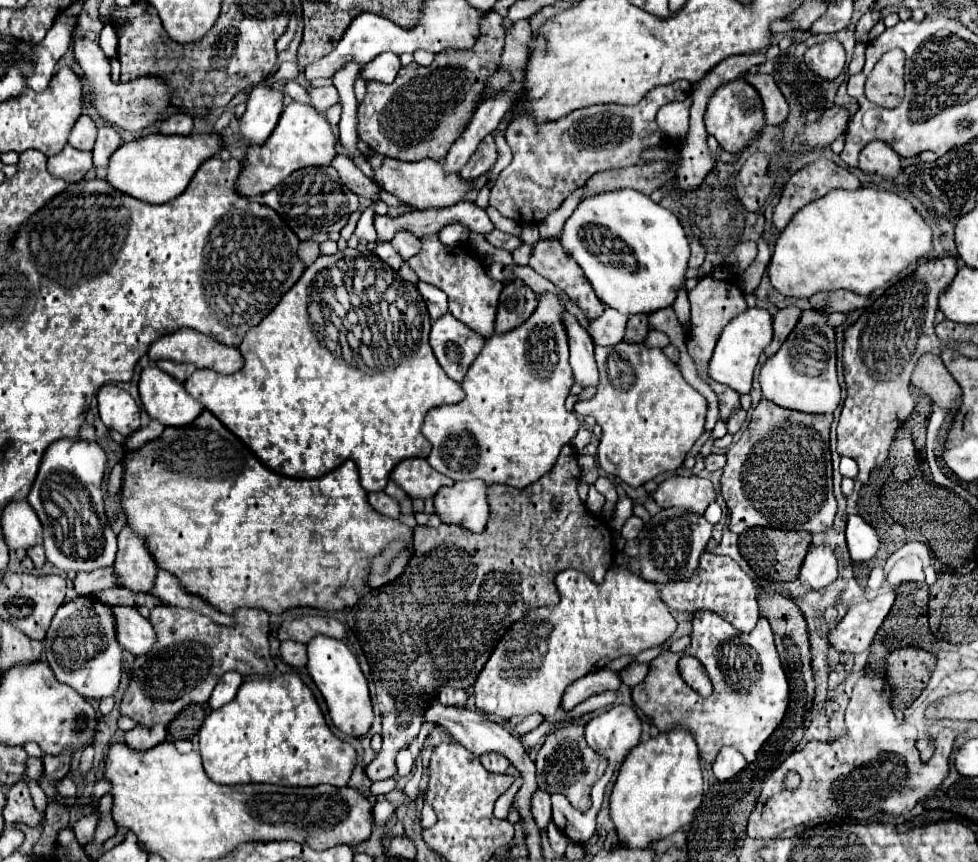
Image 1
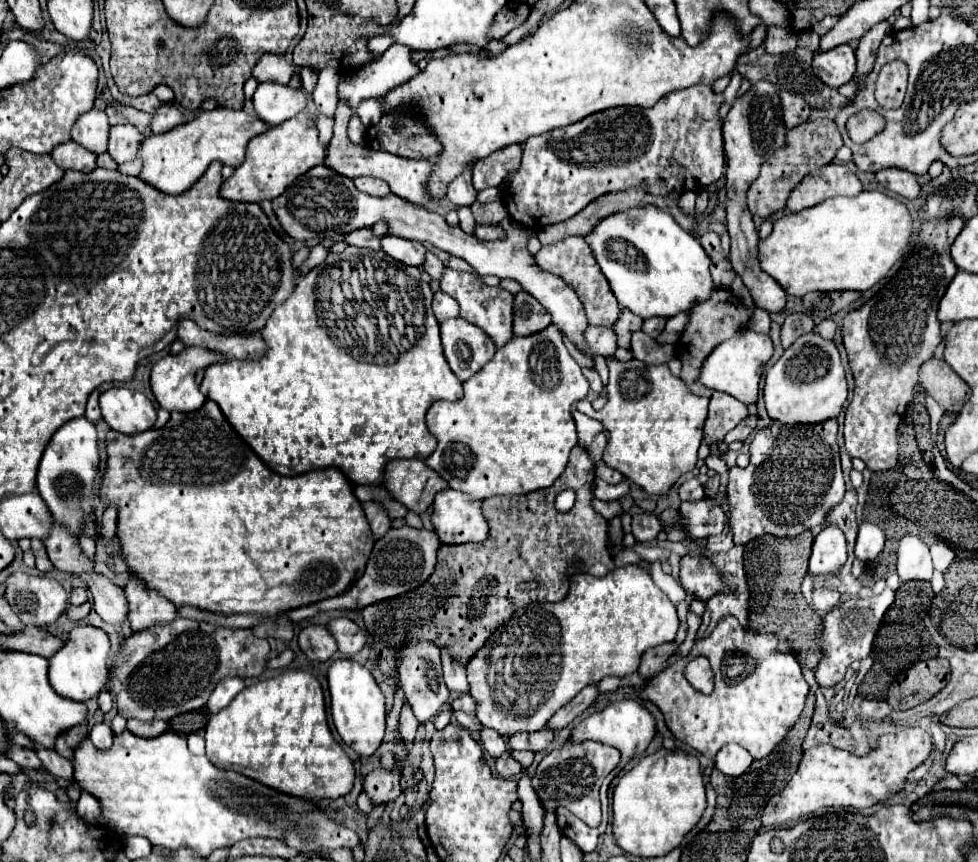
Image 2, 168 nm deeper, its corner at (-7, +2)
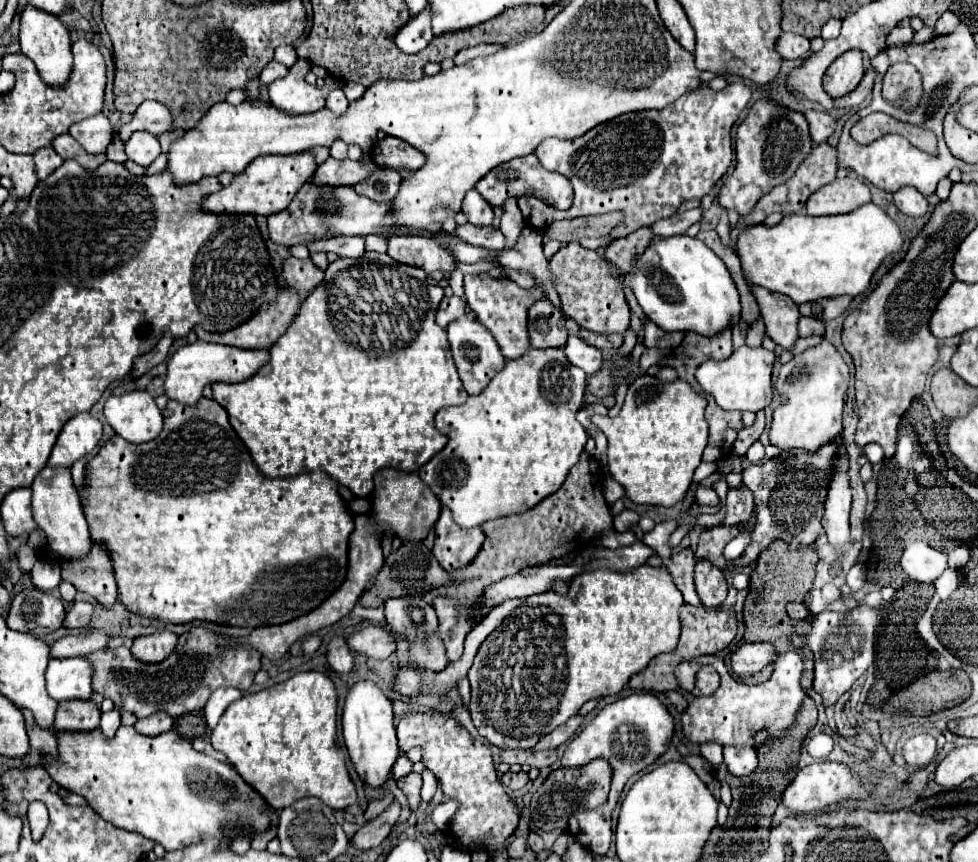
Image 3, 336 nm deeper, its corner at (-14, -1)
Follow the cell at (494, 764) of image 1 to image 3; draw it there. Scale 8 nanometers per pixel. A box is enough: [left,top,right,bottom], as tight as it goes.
[502,772,528,790]

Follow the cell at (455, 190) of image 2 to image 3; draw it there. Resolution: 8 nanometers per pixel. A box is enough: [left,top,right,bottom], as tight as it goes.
[462,190,494,226]

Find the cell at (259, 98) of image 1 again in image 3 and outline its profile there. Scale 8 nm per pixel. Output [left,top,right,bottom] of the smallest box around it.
[268,58,338,114]

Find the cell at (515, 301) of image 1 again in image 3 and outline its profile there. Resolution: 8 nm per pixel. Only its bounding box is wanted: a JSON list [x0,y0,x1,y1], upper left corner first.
[528,298,568,348]

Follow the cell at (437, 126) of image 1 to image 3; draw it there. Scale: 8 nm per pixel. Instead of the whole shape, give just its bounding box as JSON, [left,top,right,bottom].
[372,136,426,170]

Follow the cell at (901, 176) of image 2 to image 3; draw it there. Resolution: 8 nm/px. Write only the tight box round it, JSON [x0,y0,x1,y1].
[894,188,928,218]

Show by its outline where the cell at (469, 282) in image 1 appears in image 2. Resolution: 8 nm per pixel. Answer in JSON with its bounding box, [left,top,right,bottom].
[439,267,513,347]

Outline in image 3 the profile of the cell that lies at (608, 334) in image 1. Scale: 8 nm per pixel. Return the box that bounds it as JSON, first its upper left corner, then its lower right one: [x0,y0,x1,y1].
[564,336,602,376]

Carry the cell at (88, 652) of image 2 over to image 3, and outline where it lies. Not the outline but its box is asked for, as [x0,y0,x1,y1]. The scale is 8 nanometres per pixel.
[46,658,92,700]

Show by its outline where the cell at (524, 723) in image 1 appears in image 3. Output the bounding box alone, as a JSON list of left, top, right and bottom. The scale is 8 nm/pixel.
[500,750,556,768]

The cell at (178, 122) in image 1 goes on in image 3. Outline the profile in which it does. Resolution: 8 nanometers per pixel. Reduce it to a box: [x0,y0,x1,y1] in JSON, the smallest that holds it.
[118,100,172,142]

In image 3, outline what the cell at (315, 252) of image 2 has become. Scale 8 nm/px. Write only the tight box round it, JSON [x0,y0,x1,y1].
[196,290,298,348]

